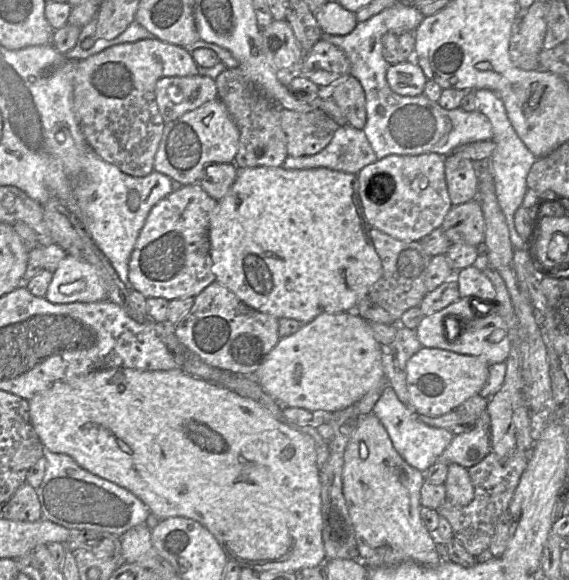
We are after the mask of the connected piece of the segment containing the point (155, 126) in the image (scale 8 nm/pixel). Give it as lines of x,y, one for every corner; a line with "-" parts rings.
157,38
117,44
77,61
73,80
73,106
84,139
100,158
122,172
134,177
149,175
154,170
154,158
165,125
156,101
156,83
164,77
197,75
197,68
198,65
183,47

